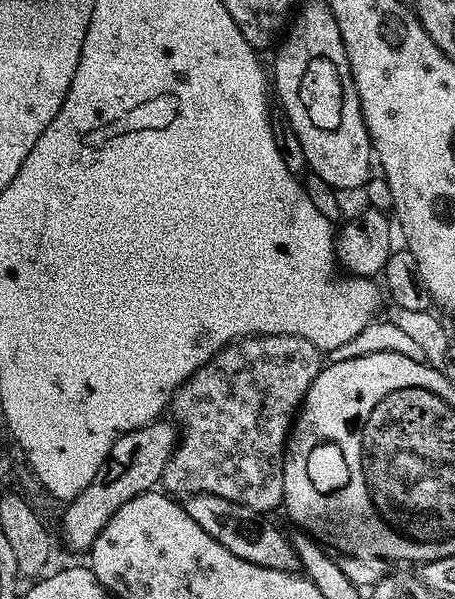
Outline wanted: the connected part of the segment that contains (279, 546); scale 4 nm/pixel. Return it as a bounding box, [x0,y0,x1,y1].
[184,493,300,573]

